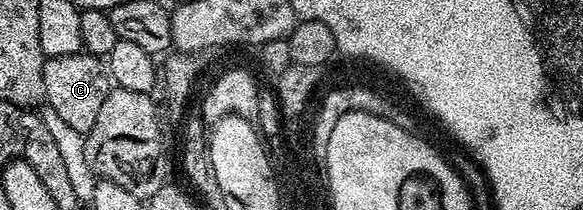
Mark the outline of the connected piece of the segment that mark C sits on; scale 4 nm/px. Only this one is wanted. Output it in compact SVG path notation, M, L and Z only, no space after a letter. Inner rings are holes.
M84 51L70 56L51 56L43 66L44 103L82 134L87 134L91 126L95 126L95 118L99 118L99 110L103 106L103 98L111 90L111 81L107 75L107 68L98 57L90 56Z

